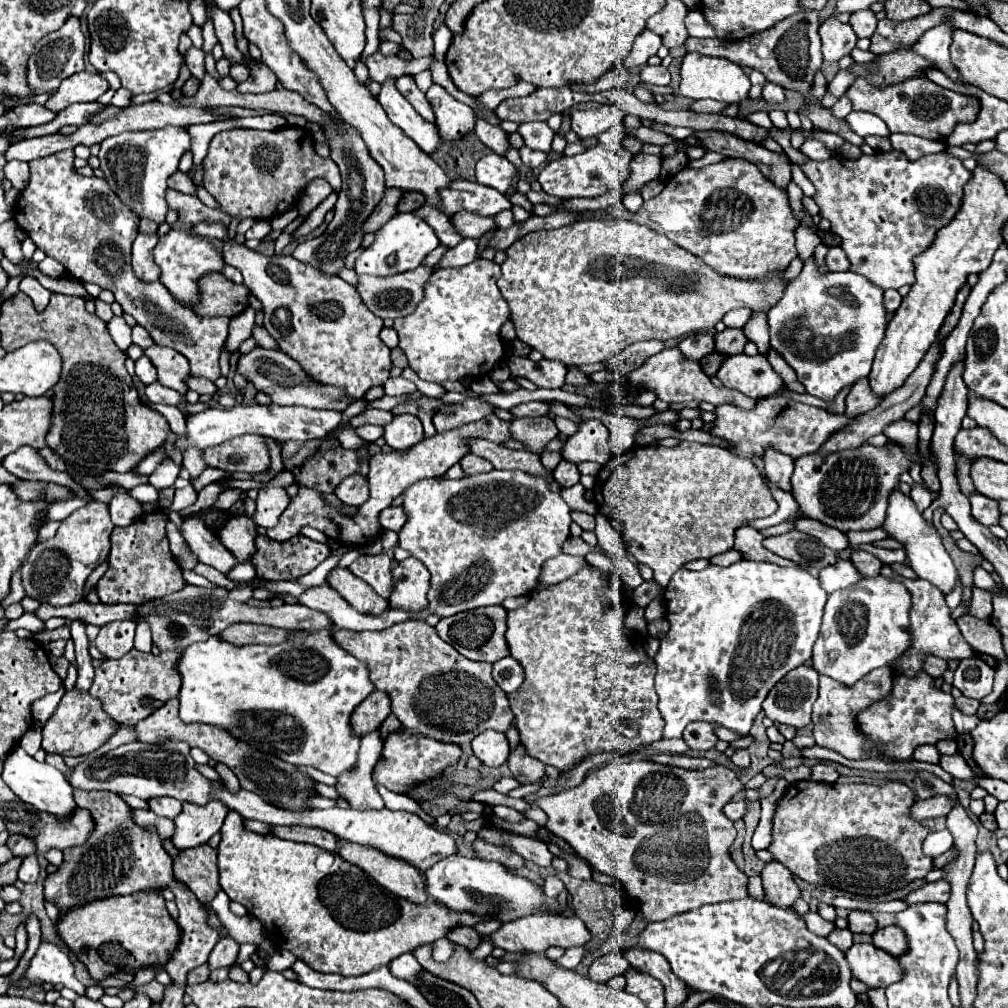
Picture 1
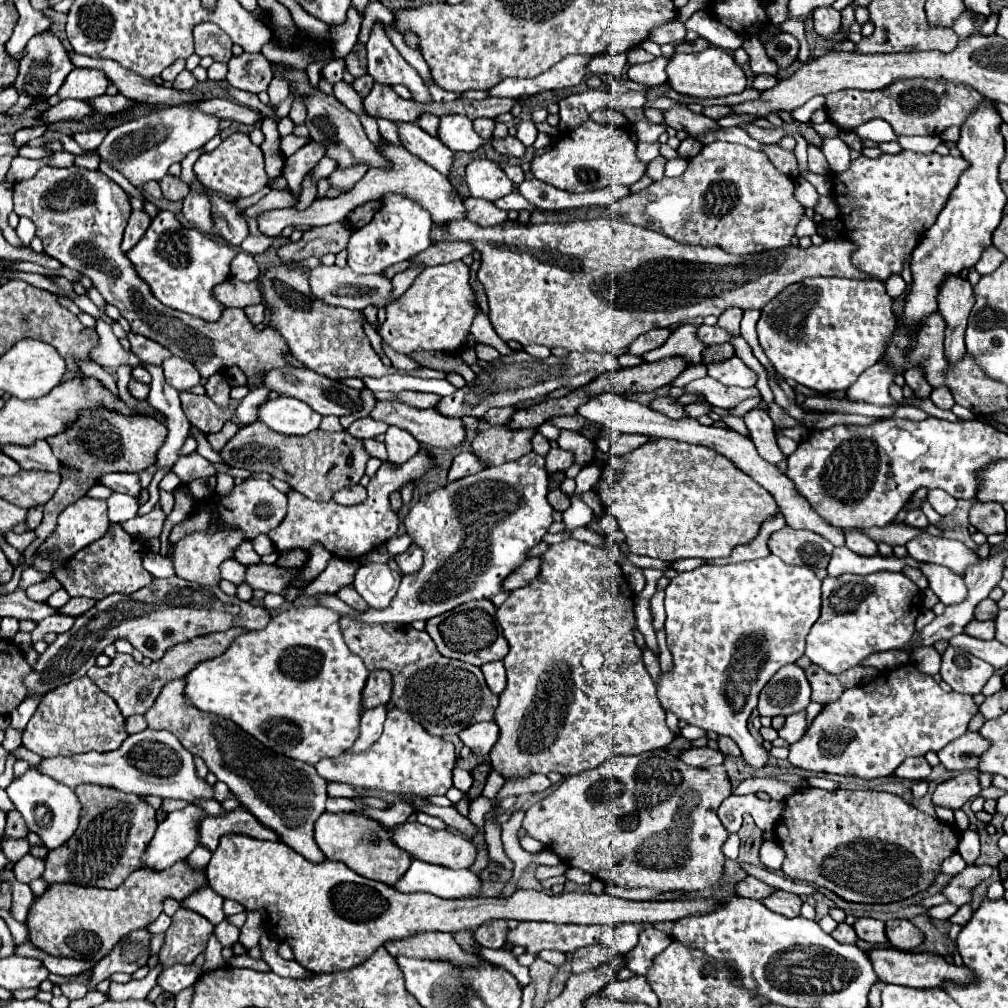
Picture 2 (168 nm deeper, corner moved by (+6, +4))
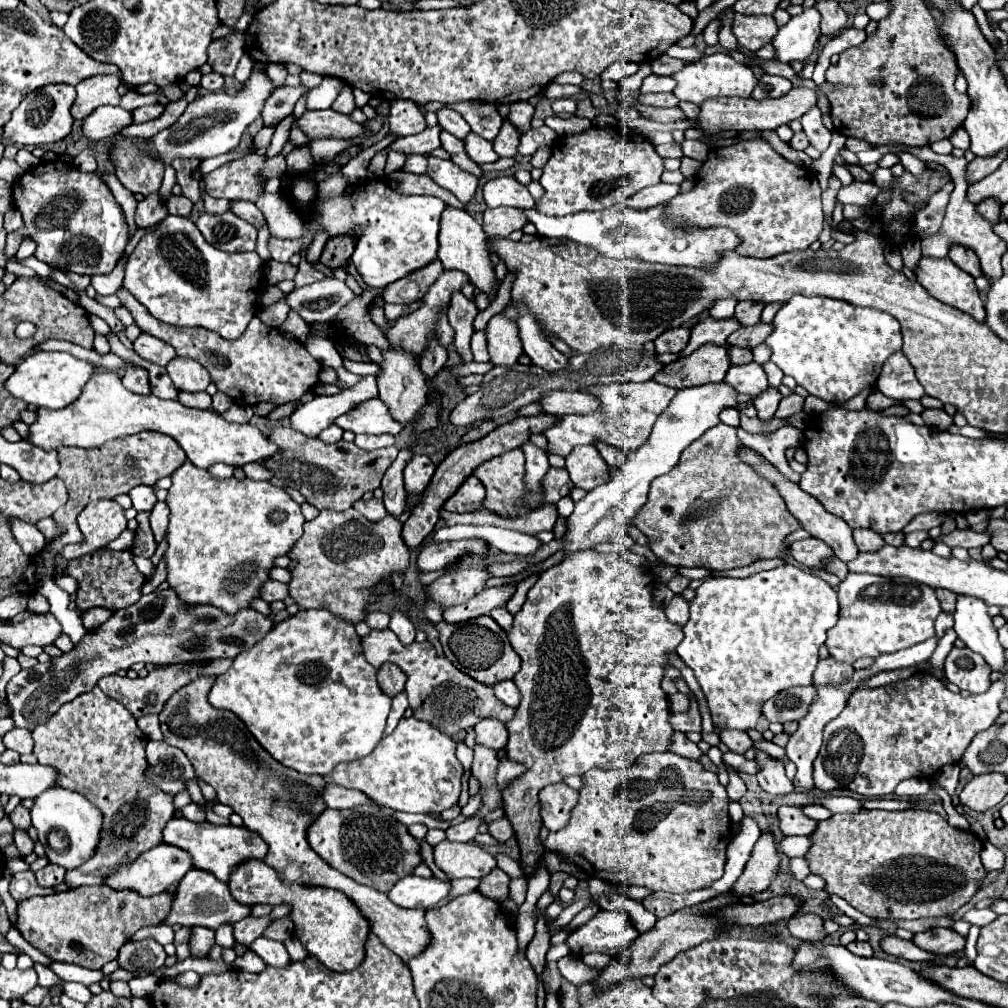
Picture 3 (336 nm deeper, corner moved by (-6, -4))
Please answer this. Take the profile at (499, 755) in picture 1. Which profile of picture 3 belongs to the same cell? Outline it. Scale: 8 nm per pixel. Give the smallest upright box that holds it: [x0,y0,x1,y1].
[474,719,508,751]

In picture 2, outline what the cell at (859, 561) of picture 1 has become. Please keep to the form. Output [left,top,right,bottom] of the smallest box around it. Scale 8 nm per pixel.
[846,531,878,555]

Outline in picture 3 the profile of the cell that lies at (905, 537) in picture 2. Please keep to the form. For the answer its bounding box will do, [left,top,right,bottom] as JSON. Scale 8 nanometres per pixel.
[934,529,990,549]

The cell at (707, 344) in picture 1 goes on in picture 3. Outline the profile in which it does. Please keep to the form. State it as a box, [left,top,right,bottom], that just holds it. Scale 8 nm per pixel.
[726,323,772,347]

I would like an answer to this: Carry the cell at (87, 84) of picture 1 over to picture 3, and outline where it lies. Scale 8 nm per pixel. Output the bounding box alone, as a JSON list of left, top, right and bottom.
[72,75,120,119]

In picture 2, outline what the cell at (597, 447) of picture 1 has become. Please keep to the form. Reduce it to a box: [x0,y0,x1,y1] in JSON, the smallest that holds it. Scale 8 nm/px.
[546,447,572,475]

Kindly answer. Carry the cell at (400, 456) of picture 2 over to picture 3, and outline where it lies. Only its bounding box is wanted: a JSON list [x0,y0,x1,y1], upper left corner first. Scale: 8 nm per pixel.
[404,453,436,497]

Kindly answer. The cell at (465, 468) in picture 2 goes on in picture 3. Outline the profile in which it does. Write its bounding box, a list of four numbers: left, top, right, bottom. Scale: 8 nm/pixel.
[444,475,484,513]

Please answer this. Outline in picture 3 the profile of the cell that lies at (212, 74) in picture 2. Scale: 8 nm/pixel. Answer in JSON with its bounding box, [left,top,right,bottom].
[200,71,224,91]

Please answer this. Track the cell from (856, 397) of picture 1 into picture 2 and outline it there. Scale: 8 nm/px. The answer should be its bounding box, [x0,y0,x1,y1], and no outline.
[848,361,900,405]

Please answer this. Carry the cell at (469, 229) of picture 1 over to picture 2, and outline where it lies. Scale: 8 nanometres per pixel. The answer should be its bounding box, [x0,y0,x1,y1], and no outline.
[464,197,508,227]

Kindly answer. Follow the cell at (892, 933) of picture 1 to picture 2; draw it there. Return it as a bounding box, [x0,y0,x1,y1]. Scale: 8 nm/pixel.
[886,919,924,951]

